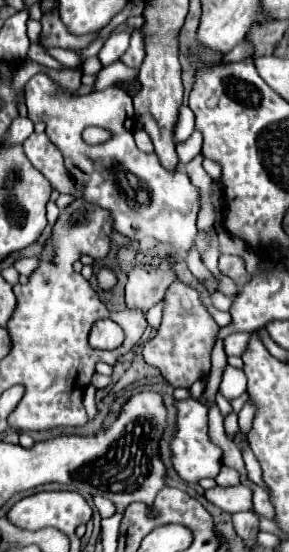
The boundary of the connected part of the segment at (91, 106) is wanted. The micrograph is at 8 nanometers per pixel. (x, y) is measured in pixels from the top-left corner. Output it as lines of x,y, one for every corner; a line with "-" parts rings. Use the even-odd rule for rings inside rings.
40,73
26,85
26,105
28,117
34,123
46,123
46,135
62,151
68,173
76,183
84,185
84,199
106,207
114,215
114,231
120,231
132,241
140,241
146,235
154,235
158,240
156,235
162,235
162,240
177,255
186,258
197,237
198,189
190,183
184,169
180,169
180,175
172,175
172,171
160,165
154,153
148,155
136,147
132,137
132,97
126,91
108,87
102,95
72,97
-
90,125
112,131
112,139
102,145
84,143
82,131

